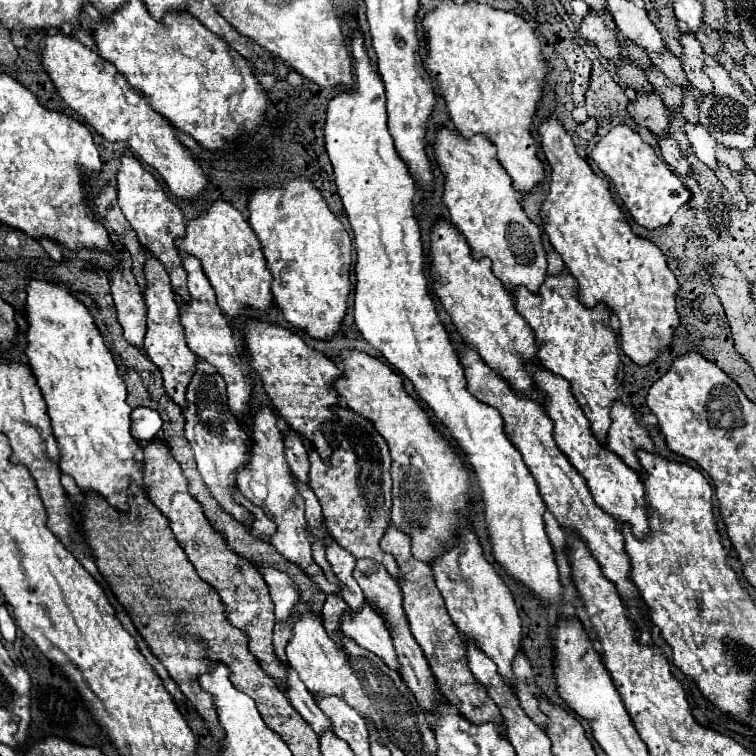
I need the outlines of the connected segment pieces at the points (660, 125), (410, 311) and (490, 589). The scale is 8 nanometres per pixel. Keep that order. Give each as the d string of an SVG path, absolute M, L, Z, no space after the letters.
M637 93L627 111L637 125L645 125L657 137L663 137L669 129L669 111L655 93Z
M353 29L353 41L351 41L351 47L353 47L353 57L355 57L355 87L353 91L349 93L341 93L337 97L333 97L329 101L329 107L327 107L327 123L325 123L325 145L327 145L327 153L329 153L329 159L333 163L333 171L335 171L335 181L337 181L337 193L341 197L341 203L345 207L345 213L347 213L347 219L353 227L353 233L355 233L355 251L357 251L357 263L355 263L355 277L357 277L357 283L355 283L355 325L357 329L361 331L363 339L375 347L397 371L401 371L407 379L411 379L415 391L419 393L419 397L435 411L435 415L441 419L441 423L451 431L453 439L461 445L461 449L465 451L465 455L469 457L469 463L479 479L479 489L483 493L483 503L485 503L485 521L487 521L487 527L489 527L489 535L491 535L491 545L493 545L493 555L495 559L507 569L507 573L511 577L515 577L517 581L521 581L527 589L535 591L537 597L545 599L547 603L555 603L559 605L559 615L565 613L565 615L571 615L575 617L575 607L573 605L565 605L563 603L563 585L559 581L559 569L557 569L557 563L555 563L555 555L553 555L553 549L551 549L551 543L547 539L547 533L545 533L545 523L543 523L543 513L545 513L545 503L539 495L539 487L533 479L533 475L529 473L529 469L525 467L523 459L521 459L521 453L513 447L513 443L505 437L503 433L503 419L499 415L497 409L477 401L469 391L467 391L467 383L465 383L465 373L463 373L463 367L459 363L459 357L453 349L453 343L449 339L449 333L445 329L445 325L441 323L439 315L437 315L437 309L435 309L435 303L431 299L431 293L429 293L429 285L427 285L427 279L425 279L425 273L423 273L423 245L421 245L421 233L419 233L419 225L415 221L415 215L413 215L413 197L415 197L415 183L405 167L405 163L399 159L397 151L395 151L395 145L393 145L393 137L389 135L387 131L387 111L385 111L385 87L383 87L383 81L381 77L371 69L371 61L369 61L369 55L367 55L367 49L363 45L363 35L359 29Z
M465 527L461 531L459 543L433 561L433 577L437 589L445 599L445 607L455 627L465 635L465 641L473 641L495 665L499 667L499 675L505 679L509 687L515 687L515 677L511 671L511 663L515 655L521 651L521 619L517 613L517 605L507 587L503 587L501 577L495 573L493 565L489 565L483 557L481 545L473 531Z

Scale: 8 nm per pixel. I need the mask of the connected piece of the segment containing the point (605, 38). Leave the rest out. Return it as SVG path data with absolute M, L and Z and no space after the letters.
M589 9L589 13L583 17L581 33L585 39L589 39L597 45L597 49L601 51L603 57L607 57L611 61L617 61L621 57L619 41L617 41L617 27L615 27L611 15L607 13L607 9L603 9L603 11Z

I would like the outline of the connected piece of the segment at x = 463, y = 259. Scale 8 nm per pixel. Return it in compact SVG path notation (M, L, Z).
M447 221L437 223L431 233L431 277L435 281L435 293L443 309L451 315L463 343L475 349L517 395L543 405L545 395L535 387L533 375L527 371L527 365L539 365L531 327L527 327L527 321L515 309L511 293L507 293L503 283L493 275L491 261L473 259L463 235Z

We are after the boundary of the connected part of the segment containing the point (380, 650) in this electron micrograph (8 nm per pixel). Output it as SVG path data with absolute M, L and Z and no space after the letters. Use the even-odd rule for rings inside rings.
M365 605L359 613L351 611L343 617L341 629L347 637L351 637L359 647L375 653L387 667L399 673L399 661L395 659L395 647L391 643L391 635L379 615Z

